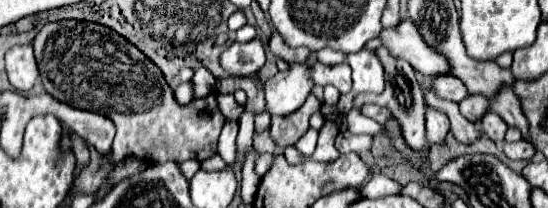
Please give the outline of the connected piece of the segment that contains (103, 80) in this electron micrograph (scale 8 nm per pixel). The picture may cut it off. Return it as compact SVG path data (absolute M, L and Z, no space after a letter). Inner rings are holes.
M80 20L46 24L32 42L40 68L40 78L50 96L74 108L108 116L116 124L112 152L106 156L110 166L136 156L150 164L168 160L206 160L218 154L218 136L224 124L216 108L214 94L200 100L200 110L192 103L178 106L174 92L162 80L162 72L142 52L114 30Z

